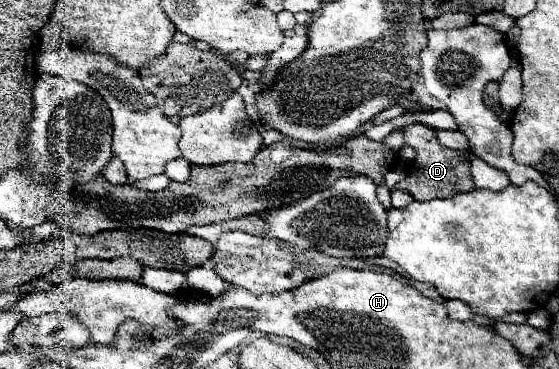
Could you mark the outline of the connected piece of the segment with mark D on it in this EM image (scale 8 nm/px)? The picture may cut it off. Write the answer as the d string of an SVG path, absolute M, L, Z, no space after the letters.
M410 124L404 128L404 140L408 146L416 150L416 158L412 162L410 172L402 182L398 182L394 188L406 190L414 196L418 202L434 200L434 198L452 198L460 192L474 190L474 182L470 176L470 154L466 150L452 150L440 144L436 138L436 132L432 128L426 128L422 124Z

